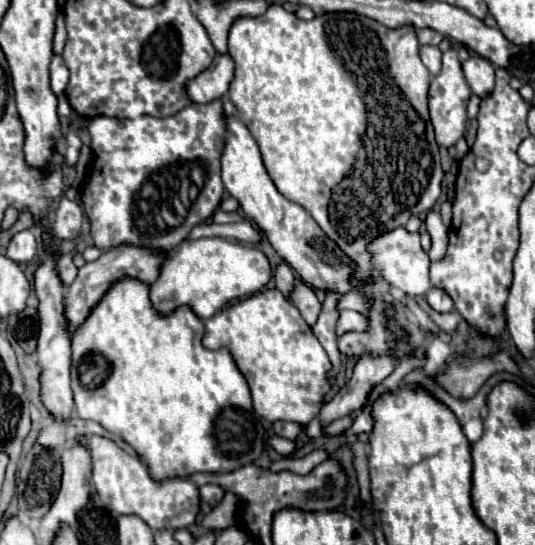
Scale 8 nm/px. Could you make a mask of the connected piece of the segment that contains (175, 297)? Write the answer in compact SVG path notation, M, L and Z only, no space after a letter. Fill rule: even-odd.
M186 238L180 246L176 246L174 254L166 258L158 280L150 286L150 298L162 314L172 312L176 306L188 304L202 320L208 320L228 302L260 292L270 278L270 262L258 248L226 238Z

